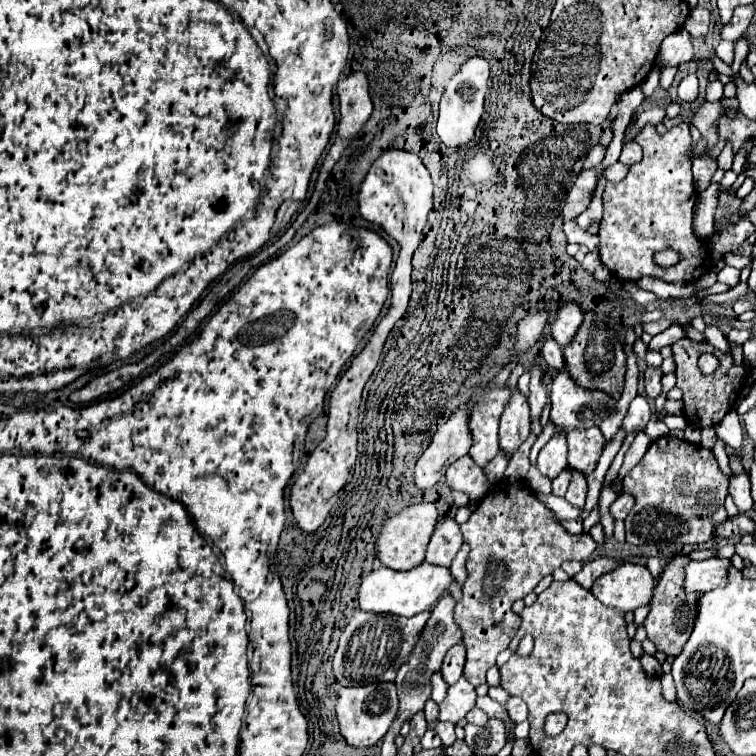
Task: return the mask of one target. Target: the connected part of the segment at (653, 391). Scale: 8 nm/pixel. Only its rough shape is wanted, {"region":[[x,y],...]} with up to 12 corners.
{"region":[[648,366],[644,372],[644,386],[650,400],[660,390],[662,370]]}

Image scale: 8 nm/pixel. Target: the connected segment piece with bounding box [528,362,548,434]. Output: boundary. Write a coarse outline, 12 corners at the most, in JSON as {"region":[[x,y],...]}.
{"region":[[538,362],[530,368],[530,416],[532,430],[540,434],[538,418],[548,394]]}

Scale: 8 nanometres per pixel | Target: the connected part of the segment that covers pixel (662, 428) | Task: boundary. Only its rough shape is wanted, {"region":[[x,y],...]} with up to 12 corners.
{"region":[[650,420],[644,428],[650,440],[666,436],[670,430],[664,422]]}

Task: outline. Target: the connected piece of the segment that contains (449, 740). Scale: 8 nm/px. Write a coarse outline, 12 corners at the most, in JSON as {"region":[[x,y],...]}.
{"region":[[436,722],[434,730],[442,746],[452,746],[456,740],[454,724]]}

